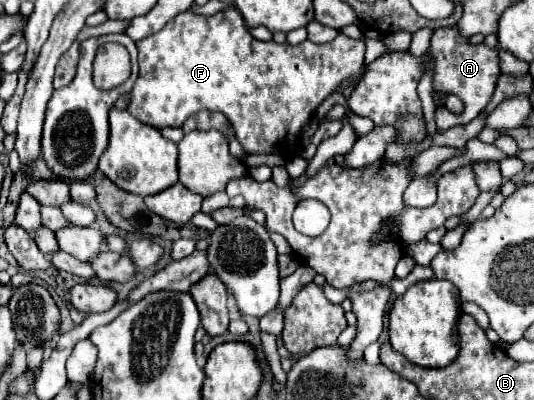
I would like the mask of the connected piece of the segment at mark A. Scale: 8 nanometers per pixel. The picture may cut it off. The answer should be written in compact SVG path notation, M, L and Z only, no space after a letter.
M440 28L434 32L434 36L430 40L428 56L430 56L430 62L422 62L422 68L424 68L424 72L428 72L432 66L434 90L444 92L444 94L456 94L464 102L464 112L460 112L460 114L454 114L446 107L436 109L434 120L436 120L438 130L448 130L452 126L468 124L470 120L476 118L478 112L482 112L482 108L490 102L490 98L494 94L496 80L500 78L498 50L486 48L484 44L478 44L478 46L468 44L468 40L462 38L456 28Z

